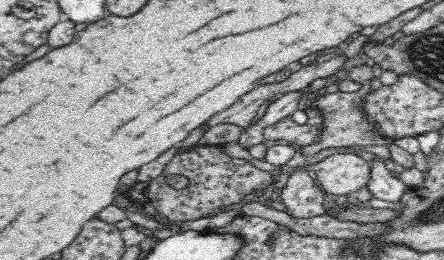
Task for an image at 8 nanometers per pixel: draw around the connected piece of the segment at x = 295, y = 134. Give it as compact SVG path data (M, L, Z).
M314 105L303 108L308 116L306 124L297 125L291 117L285 117L263 129L263 138L267 145L283 140L286 145L296 148L309 146L320 139L320 130L324 127L324 116Z

